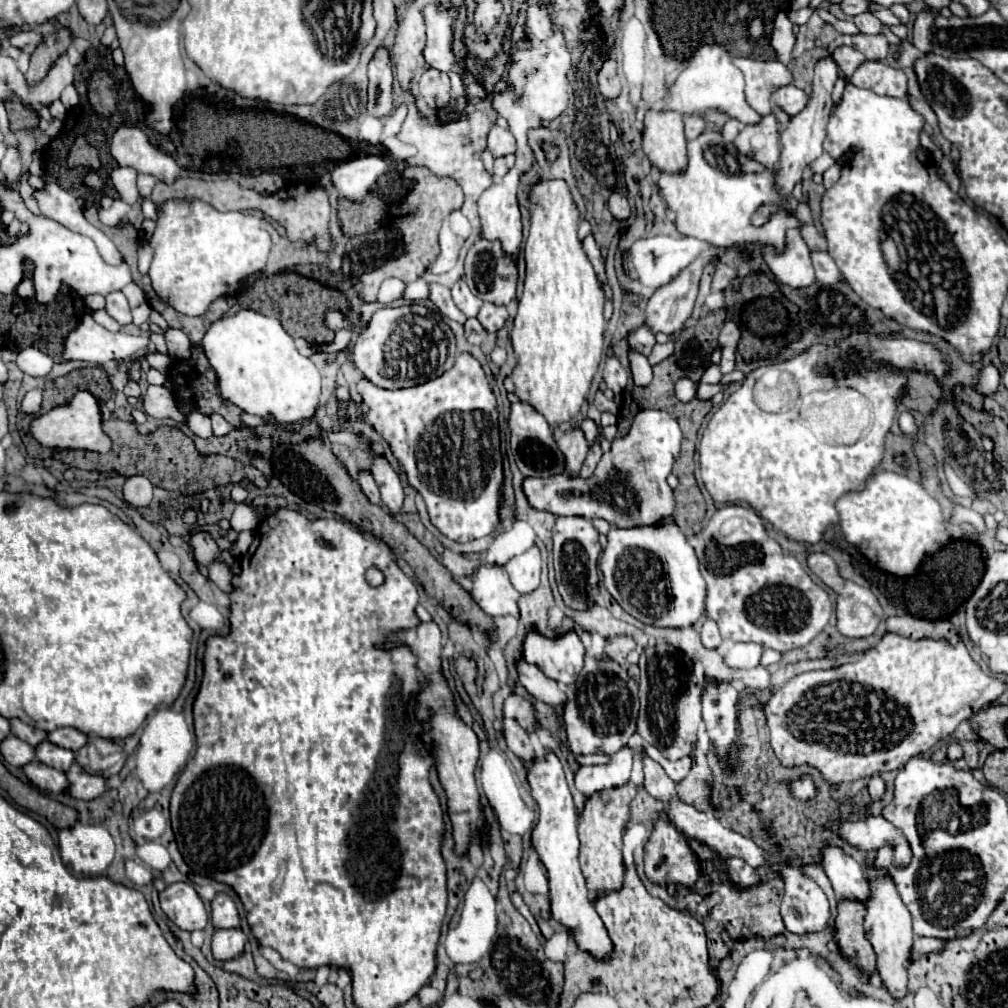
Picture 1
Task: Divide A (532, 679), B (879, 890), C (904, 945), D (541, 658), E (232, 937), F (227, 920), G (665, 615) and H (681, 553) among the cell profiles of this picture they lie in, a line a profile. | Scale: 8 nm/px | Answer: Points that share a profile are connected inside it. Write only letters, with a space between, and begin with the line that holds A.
A
B C
D
E
F
G H

